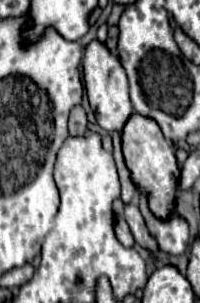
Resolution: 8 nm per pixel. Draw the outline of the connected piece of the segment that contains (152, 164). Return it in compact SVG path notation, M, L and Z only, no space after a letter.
M132 115L122 131L122 151L124 151L126 167L130 169L132 181L148 197L148 207L154 213L154 217L162 221L170 219L176 213L174 201L178 195L180 167L174 157L174 147L164 139L158 123L142 115Z

